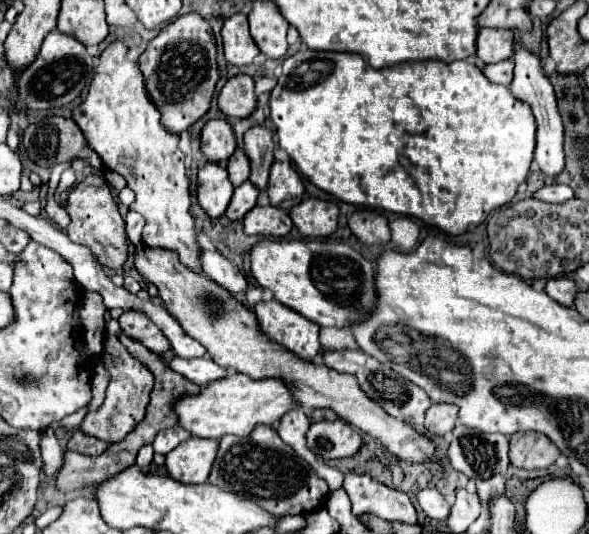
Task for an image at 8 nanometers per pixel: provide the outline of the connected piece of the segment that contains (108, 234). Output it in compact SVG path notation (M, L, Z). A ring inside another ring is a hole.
M87 177L79 185L75 185L75 189L69 193L65 211L71 217L71 223L67 227L67 235L71 237L71 241L91 247L103 267L121 269L123 263L127 261L129 247L125 235L125 221L117 209L117 201L109 185L99 177Z

